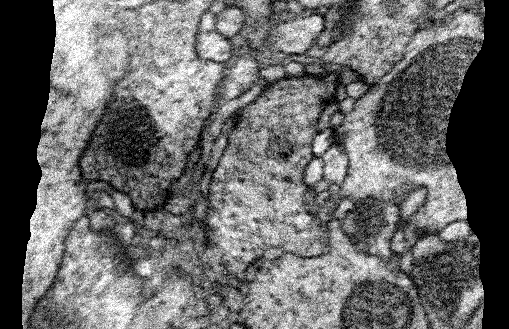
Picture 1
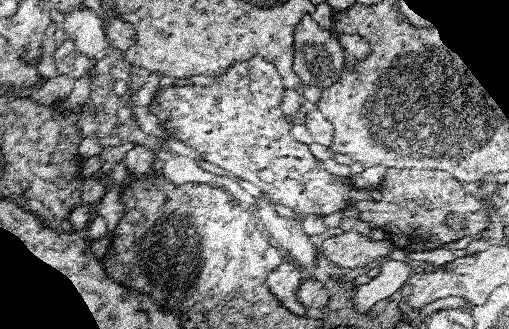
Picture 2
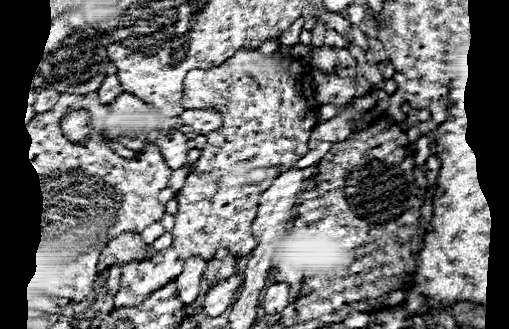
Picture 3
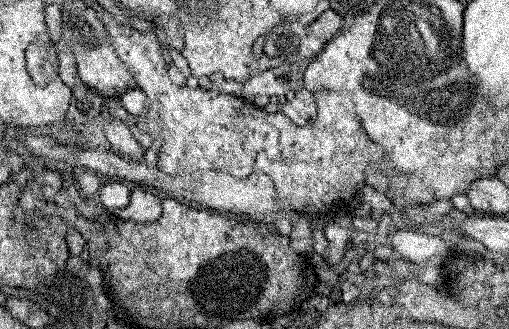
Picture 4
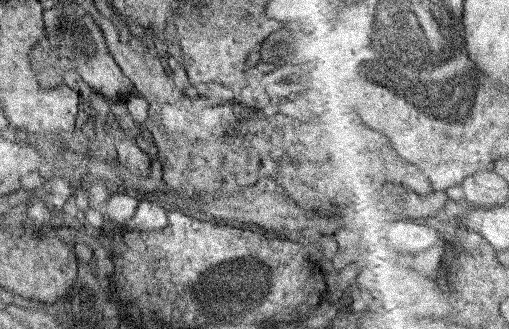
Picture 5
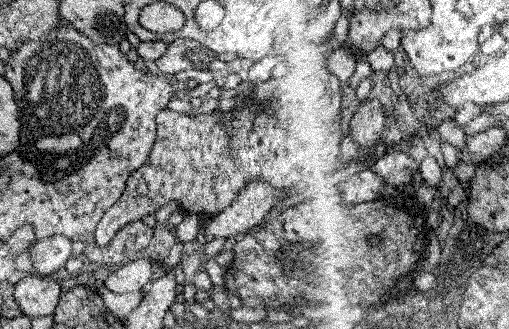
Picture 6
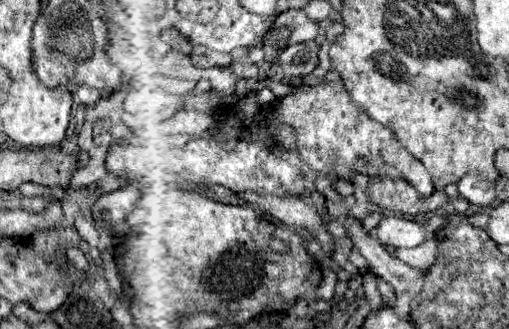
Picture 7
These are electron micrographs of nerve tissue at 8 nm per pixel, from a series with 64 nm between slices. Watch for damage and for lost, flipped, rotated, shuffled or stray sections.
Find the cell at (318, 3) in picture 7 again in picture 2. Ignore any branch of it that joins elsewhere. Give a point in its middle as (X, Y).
(323, 15)

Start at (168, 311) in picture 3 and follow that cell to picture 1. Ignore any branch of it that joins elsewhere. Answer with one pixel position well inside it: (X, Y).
(376, 29)

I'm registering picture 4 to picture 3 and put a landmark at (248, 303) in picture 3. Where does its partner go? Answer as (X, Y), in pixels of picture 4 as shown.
(112, 166)

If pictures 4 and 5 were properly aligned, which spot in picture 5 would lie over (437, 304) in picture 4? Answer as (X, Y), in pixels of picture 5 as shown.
(439, 300)

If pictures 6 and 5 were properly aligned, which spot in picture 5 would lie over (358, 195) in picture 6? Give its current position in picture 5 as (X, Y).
(157, 219)

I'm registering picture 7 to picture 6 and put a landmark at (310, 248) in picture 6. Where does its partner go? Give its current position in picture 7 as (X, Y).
(233, 254)

